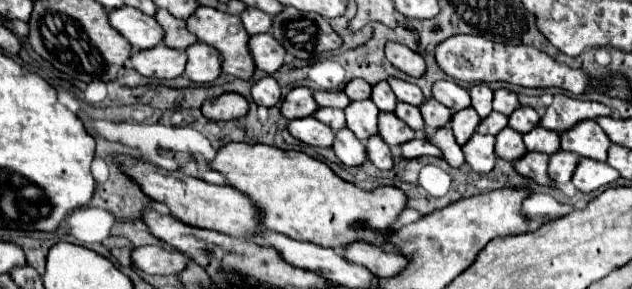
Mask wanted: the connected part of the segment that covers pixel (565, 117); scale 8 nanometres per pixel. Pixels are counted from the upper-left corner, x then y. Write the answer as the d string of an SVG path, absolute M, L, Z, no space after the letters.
M556 95L554 103L546 109L546 115L542 117L540 125L550 131L564 133L566 129L570 129L578 121L598 119L598 117L608 117L608 115L612 115L612 111L610 111L610 107L606 107L602 103Z

